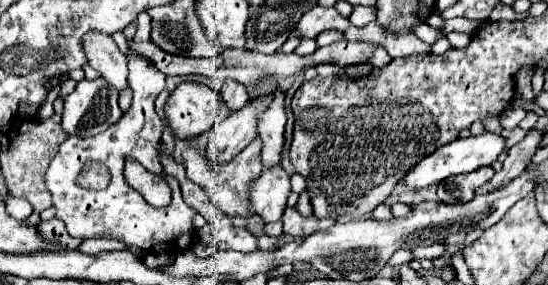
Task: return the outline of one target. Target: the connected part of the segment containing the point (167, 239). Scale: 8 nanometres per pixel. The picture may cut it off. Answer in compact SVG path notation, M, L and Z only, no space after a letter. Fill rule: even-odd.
M131 54L129 86L133 90L133 102L129 112L125 112L117 124L91 138L69 136L49 164L45 186L53 196L53 206L57 210L55 218L63 220L67 232L75 238L111 238L155 254L175 254L173 250L177 246L179 252L183 252L193 244L193 218L197 212L183 202L177 180L169 176L171 204L165 208L155 208L127 184L123 174L125 158L141 162L151 174L163 172L161 162L157 160L157 140L161 140L163 124L155 112L155 98L161 94L161 90L165 90L165 74L157 70L149 58ZM79 188L85 190L81 192Z

